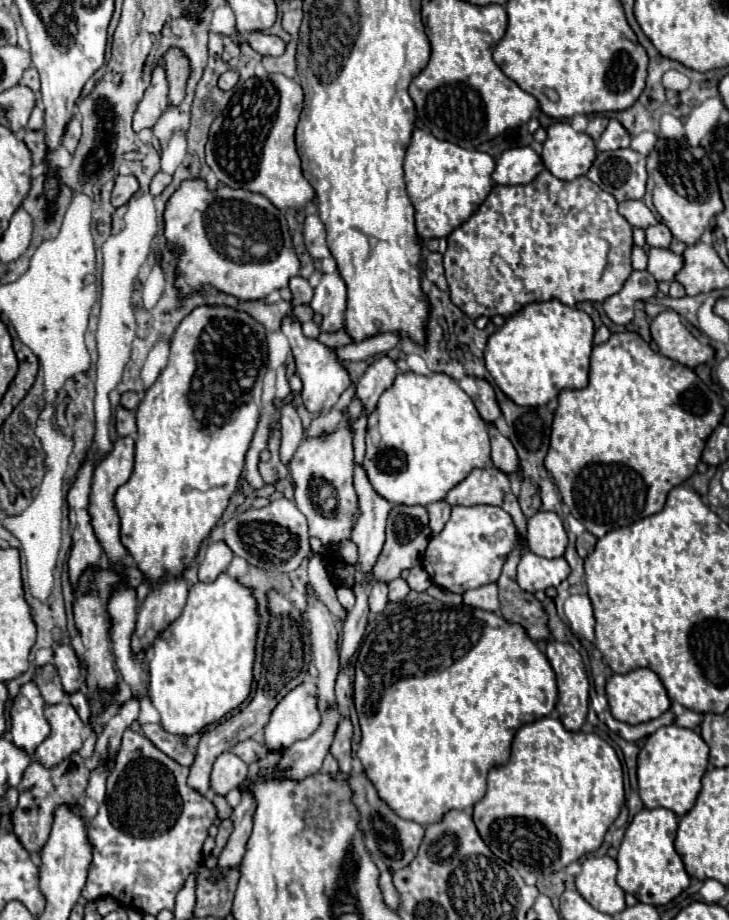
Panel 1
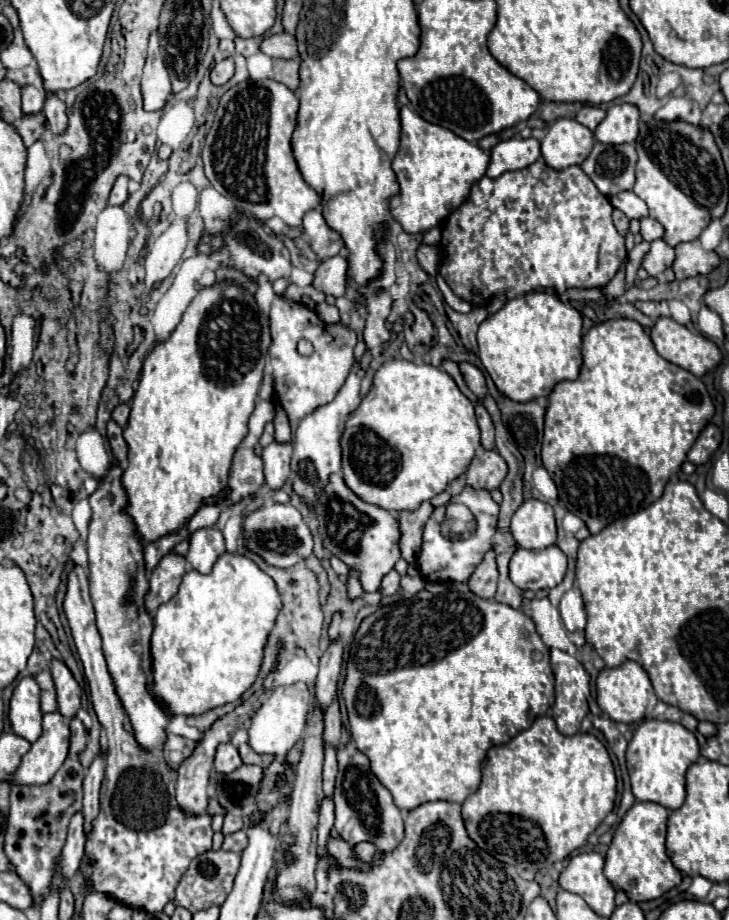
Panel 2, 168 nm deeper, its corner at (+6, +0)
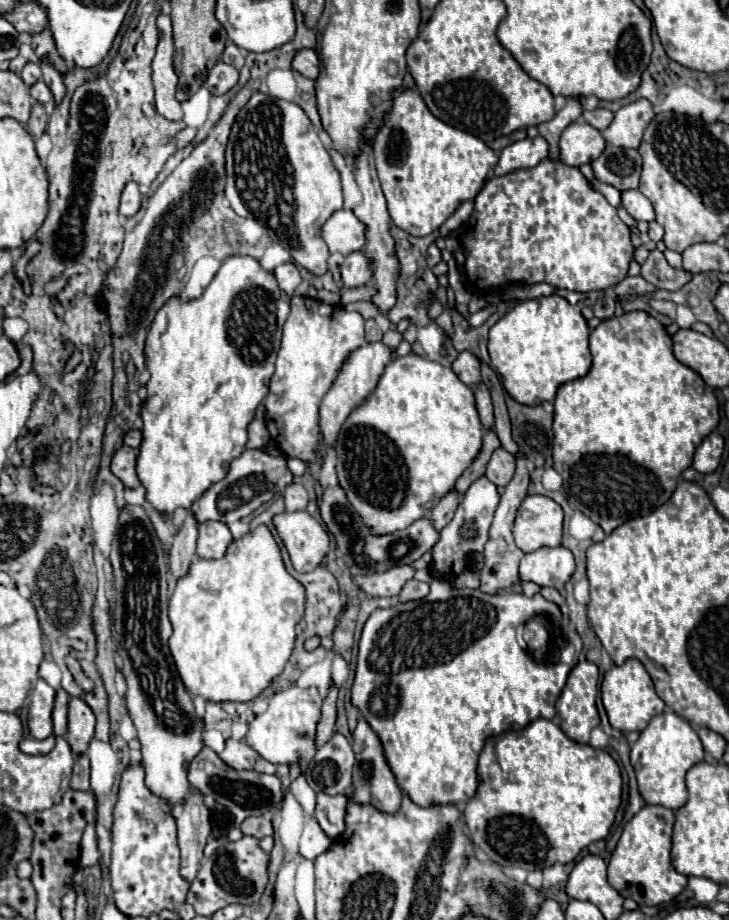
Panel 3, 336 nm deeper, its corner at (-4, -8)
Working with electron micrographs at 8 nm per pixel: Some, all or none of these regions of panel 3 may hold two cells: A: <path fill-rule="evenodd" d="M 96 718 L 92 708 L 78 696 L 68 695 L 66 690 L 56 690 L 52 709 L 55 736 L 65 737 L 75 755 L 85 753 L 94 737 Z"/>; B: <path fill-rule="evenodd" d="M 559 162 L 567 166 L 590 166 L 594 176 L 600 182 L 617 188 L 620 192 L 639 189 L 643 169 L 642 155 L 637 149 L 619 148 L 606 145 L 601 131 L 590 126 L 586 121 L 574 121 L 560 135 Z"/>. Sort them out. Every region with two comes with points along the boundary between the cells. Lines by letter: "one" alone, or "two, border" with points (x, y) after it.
A: two, border (71, 696), (67, 706), (65, 736)
B: two, border (607, 145), (599, 156), (590, 165)

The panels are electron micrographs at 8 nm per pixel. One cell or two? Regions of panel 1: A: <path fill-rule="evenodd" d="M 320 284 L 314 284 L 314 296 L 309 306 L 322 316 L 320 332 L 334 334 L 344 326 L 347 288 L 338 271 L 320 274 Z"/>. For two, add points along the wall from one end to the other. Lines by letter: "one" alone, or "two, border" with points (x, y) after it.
A: one

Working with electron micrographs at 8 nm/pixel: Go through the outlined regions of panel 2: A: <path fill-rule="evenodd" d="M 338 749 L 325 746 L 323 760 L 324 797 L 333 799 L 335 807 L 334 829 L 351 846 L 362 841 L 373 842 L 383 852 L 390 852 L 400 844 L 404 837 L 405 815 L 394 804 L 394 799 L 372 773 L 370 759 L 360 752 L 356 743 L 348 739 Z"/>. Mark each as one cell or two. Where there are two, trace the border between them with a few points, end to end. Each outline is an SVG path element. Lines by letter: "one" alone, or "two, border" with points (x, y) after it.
A: two, border (337, 749), (337, 772), (334, 780), (333, 798)

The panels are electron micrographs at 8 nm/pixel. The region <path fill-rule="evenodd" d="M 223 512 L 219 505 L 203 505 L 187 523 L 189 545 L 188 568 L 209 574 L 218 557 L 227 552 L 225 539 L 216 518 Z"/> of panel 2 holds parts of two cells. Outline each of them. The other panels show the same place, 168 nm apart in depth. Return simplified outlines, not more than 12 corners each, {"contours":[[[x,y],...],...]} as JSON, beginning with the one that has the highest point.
{"contours":[[[203,505],[187,523],[188,533],[218,526],[219,505]],[[220,526],[189,534],[188,568],[209,574],[227,552]]]}

